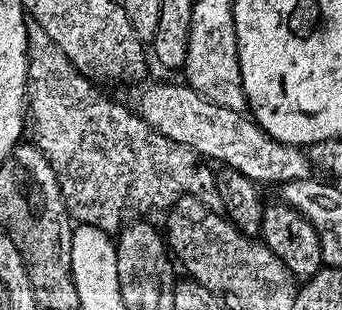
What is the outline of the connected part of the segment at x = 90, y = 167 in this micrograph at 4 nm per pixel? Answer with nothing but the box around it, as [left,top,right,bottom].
[27,22,216,233]

